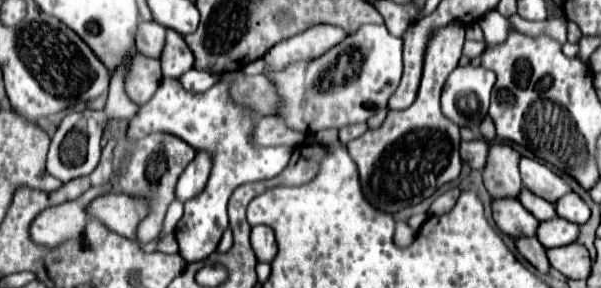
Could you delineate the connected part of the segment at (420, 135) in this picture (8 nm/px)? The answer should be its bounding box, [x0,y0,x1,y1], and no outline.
[348,23,464,213]

